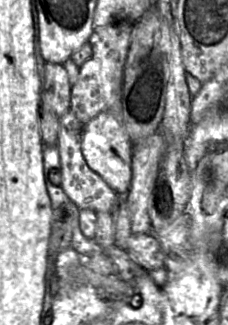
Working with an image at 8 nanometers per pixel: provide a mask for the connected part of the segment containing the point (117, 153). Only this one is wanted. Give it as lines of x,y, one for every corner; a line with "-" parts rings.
102,111
83,125
81,151
88,166
117,194
125,194
131,180
132,143
116,115

